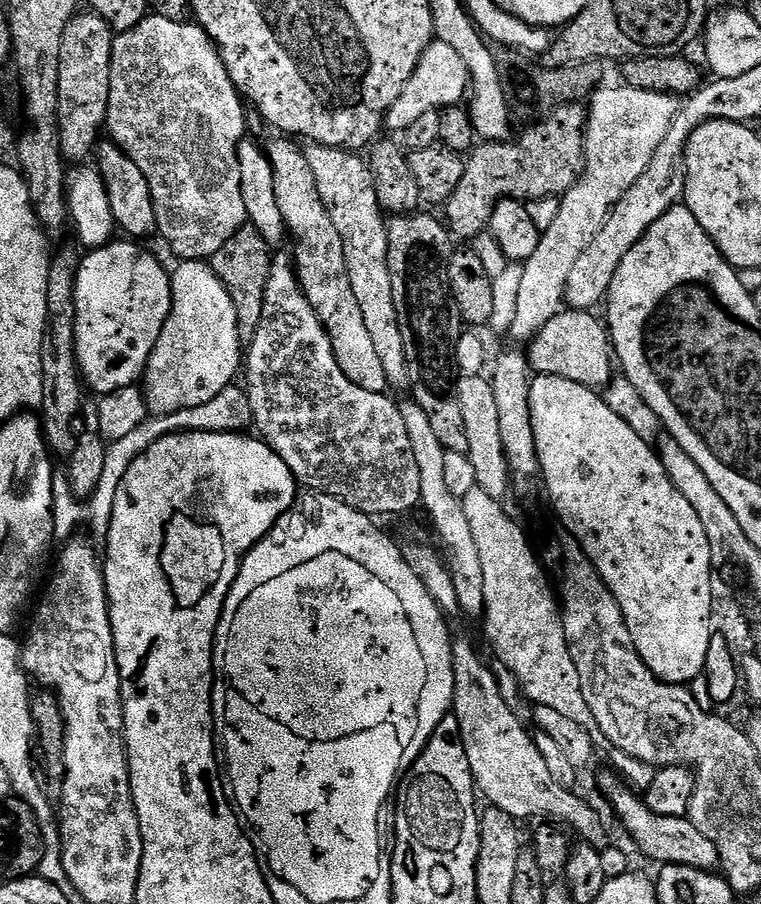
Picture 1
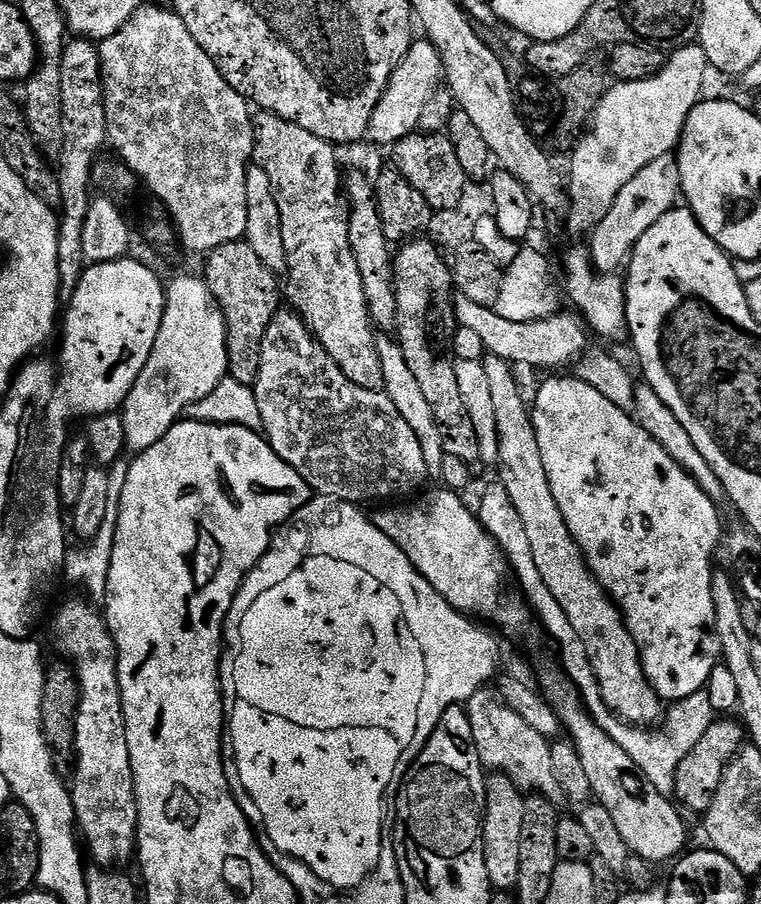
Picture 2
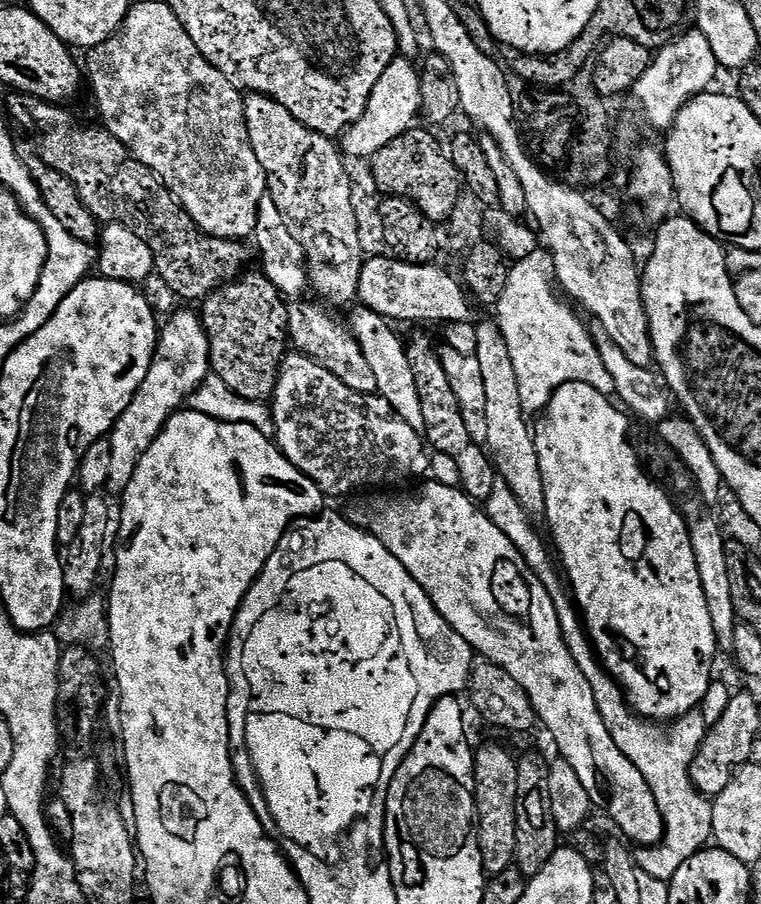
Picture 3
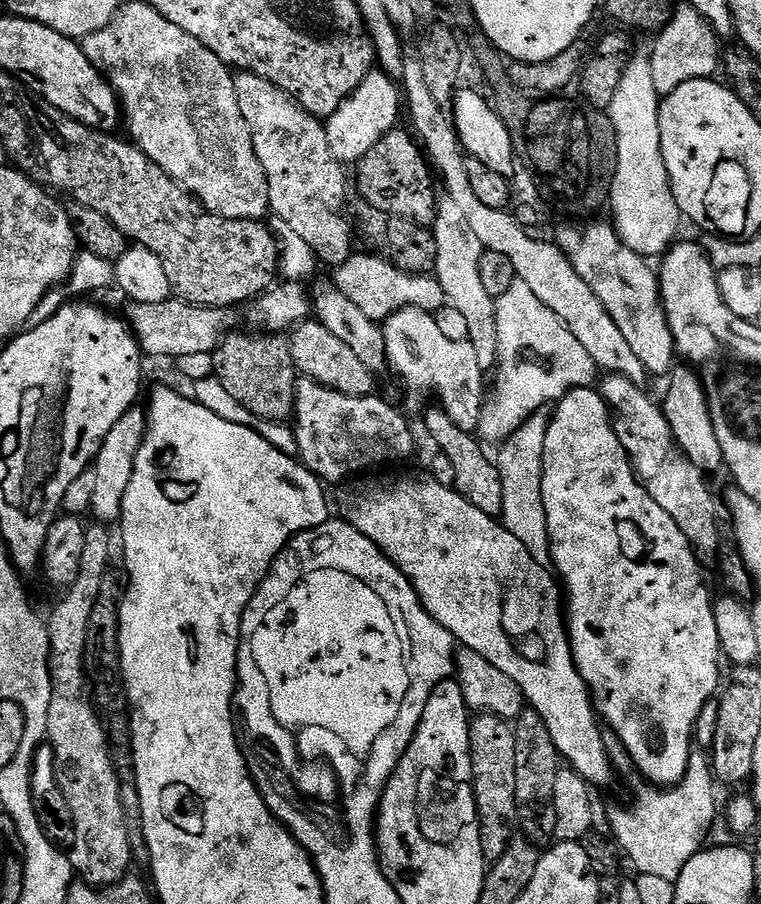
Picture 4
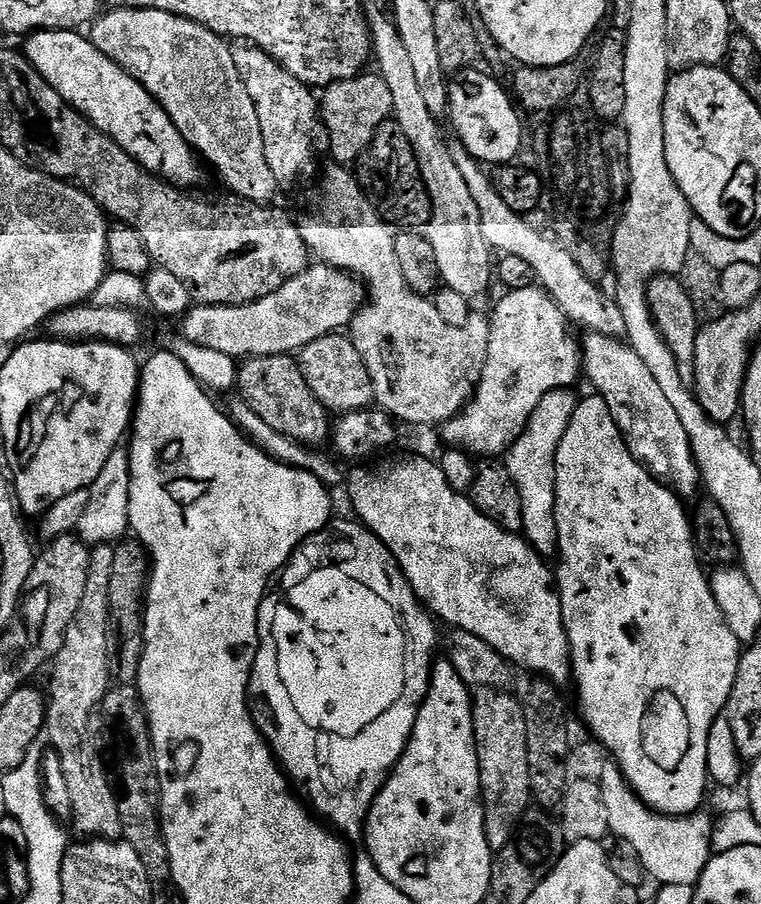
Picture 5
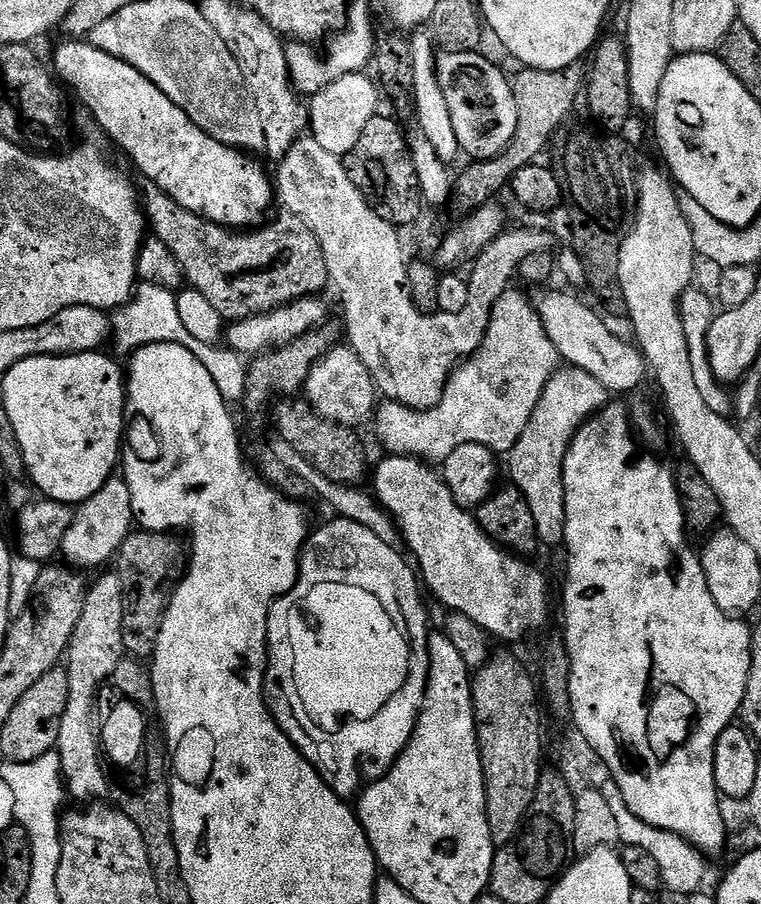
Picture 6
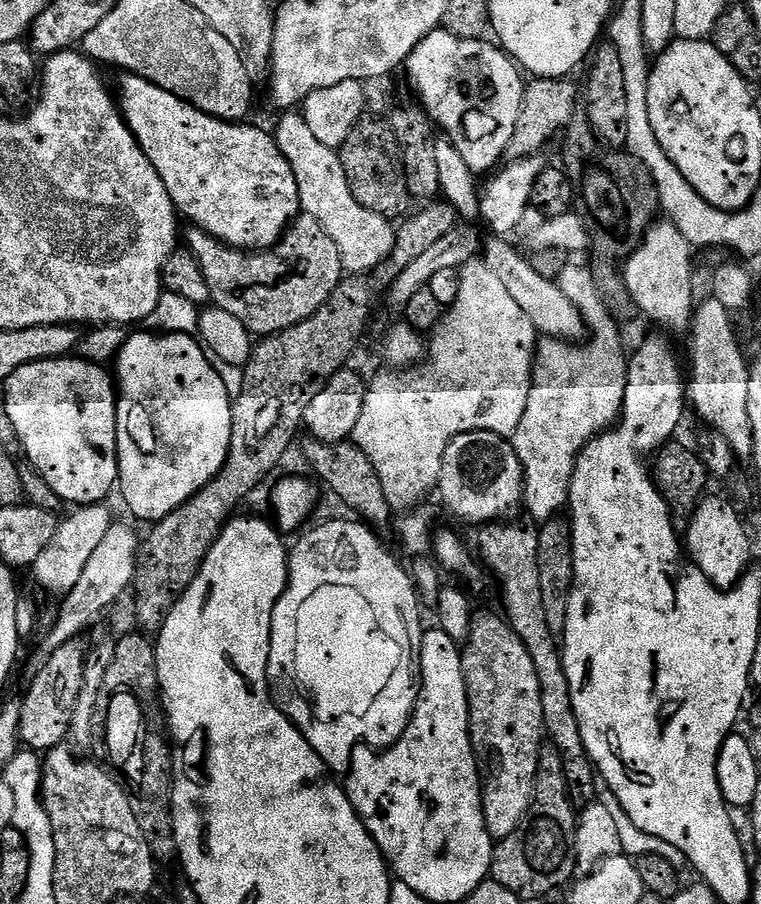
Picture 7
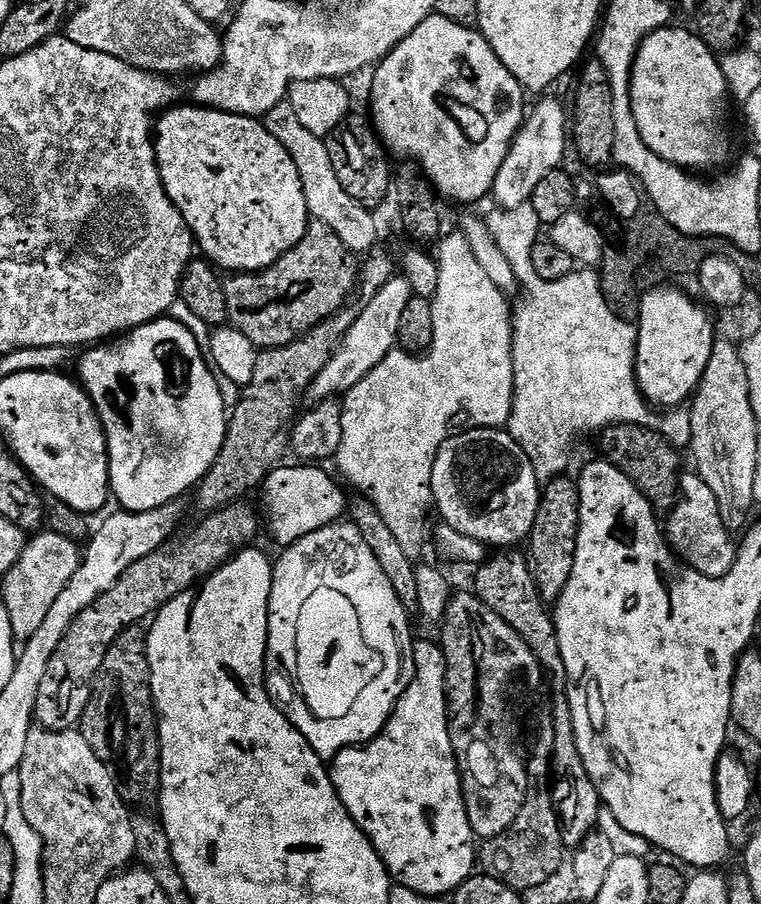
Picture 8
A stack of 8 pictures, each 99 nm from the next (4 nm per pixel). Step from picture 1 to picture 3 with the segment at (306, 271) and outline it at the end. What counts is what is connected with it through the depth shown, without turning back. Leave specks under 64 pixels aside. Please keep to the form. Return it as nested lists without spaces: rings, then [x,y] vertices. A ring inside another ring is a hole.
[[[249,92],[244,96],[242,123],[250,134],[250,146],[254,146],[254,154],[258,154],[258,162],[262,162],[262,170],[268,179],[267,195],[274,198],[274,206],[282,210],[282,218],[286,218],[286,226],[290,226],[290,234],[298,238],[298,246],[302,246],[306,271],[313,289],[317,288],[324,296],[352,296],[360,291],[360,271],[366,255],[358,242],[358,223],[354,214],[354,205],[350,200],[350,181],[343,170],[341,149],[336,148],[331,139],[314,130],[310,130],[270,97],[257,92]],[[292,302],[288,304],[288,338],[297,348],[299,353],[309,356],[314,362],[318,362],[334,378],[346,382],[350,390],[376,392],[378,381],[374,379],[374,373],[370,370],[370,365],[366,362],[362,354],[362,346],[354,338],[354,334],[348,329],[347,323],[336,316],[331,316],[324,308],[319,308],[316,304],[300,304],[304,302]]]

